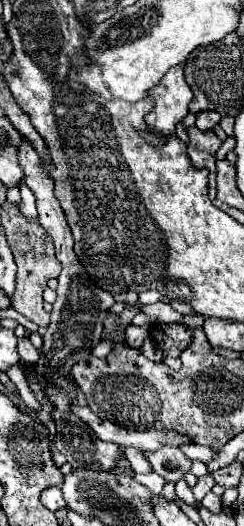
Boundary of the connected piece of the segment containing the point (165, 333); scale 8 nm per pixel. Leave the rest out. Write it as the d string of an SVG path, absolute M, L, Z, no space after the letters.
M155 324L151 336L165 350L167 356L179 358L179 354L191 344L191 332L183 324Z

